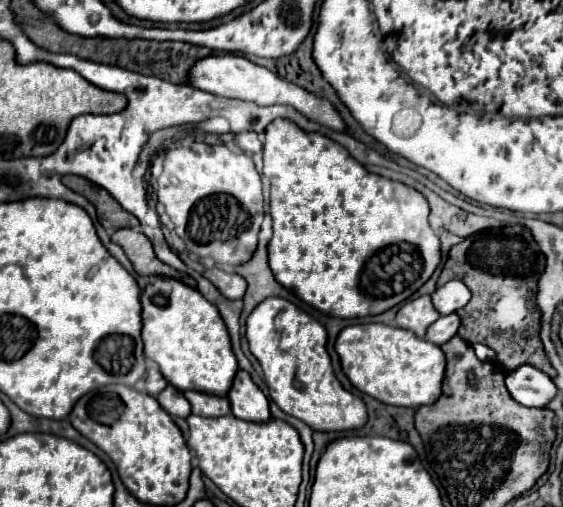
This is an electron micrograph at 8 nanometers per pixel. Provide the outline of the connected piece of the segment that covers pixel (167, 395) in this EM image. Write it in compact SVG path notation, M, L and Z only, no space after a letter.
M168 385L156 399L158 399L158 403L162 405L162 409L164 409L166 413L170 413L174 419L176 419L176 417L186 419L186 417L190 415L190 403L188 403L188 399L184 397L182 391L178 391L178 389L172 387L172 385Z

